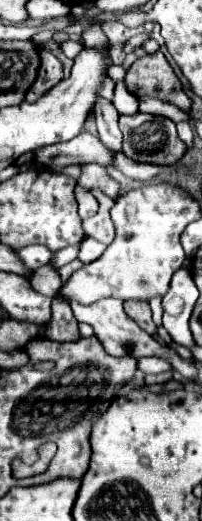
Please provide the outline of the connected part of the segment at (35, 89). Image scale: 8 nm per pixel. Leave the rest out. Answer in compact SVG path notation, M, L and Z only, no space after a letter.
M40 49L40 67L34 83L30 85L26 93L26 101L38 101L42 93L46 93L50 87L56 87L56 83L62 81L62 63L48 53L46 49Z

